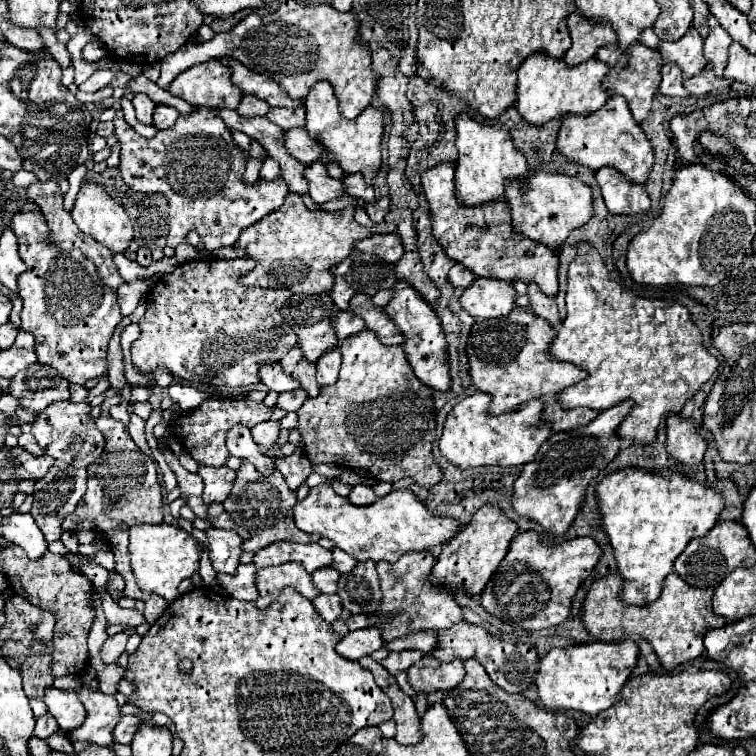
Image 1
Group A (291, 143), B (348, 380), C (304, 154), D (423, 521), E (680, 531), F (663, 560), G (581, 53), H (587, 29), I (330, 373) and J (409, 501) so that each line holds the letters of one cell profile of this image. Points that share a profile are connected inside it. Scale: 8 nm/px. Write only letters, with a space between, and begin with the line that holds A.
A C
B
D J
E F
G H
I

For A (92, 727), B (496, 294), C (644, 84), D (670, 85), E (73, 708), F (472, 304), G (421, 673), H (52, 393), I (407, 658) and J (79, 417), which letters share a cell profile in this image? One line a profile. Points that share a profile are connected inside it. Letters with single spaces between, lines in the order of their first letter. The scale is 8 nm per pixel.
A
B F
C
D
E
G
H
I
J

